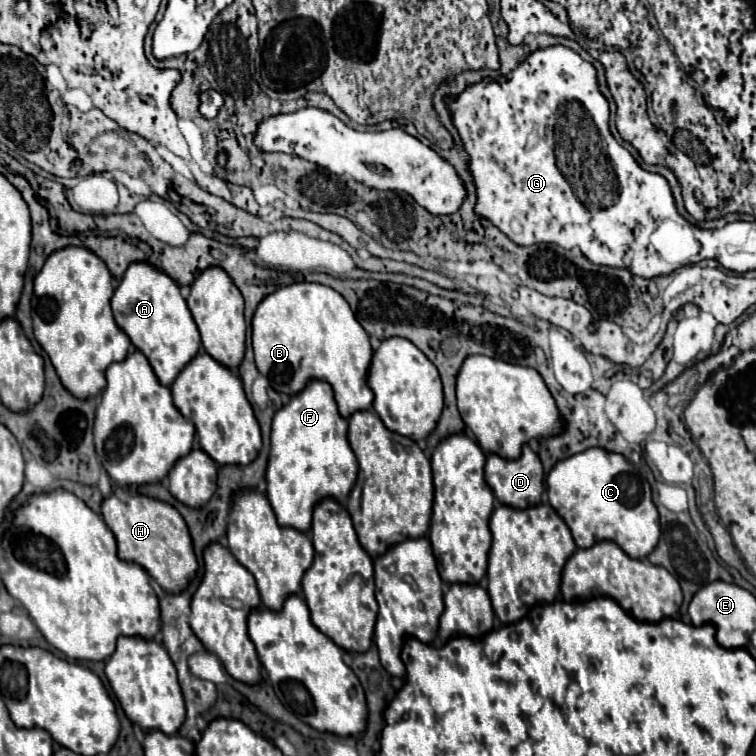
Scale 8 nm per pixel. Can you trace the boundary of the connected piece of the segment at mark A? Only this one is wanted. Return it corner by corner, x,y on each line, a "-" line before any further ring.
133,263
125,271
111,299
111,307
119,329
125,331
135,349
147,357
159,383
165,387
175,381
175,375
187,365
187,359
191,359
195,351
201,351
201,337
191,311
181,297
179,285
149,263

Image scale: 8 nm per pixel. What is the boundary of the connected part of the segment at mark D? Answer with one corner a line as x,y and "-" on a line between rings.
525,445
523,447
523,455
515,461
509,459
501,459
497,455
489,455
487,457
487,465
485,465
485,479
487,485
493,489
497,501
503,505
507,503
507,507
535,507
541,503
541,495
543,495
543,467
541,461
537,457
537,453

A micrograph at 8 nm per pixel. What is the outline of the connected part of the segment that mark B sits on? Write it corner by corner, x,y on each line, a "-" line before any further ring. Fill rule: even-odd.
293,283
267,295
253,317
253,349
255,363
269,385
283,395
297,395
313,379
327,381
333,387
341,417
349,419
355,411
367,411
373,405
373,391
367,385
373,349
367,331
355,319
349,303
331,287
319,283

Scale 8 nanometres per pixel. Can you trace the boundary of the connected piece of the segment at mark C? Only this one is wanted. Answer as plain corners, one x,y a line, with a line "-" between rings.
587,449
559,461
547,477
547,497
549,505
569,525
579,549
593,547
599,541
613,541
631,559
643,559
659,541
659,513
651,497
651,487
623,455

